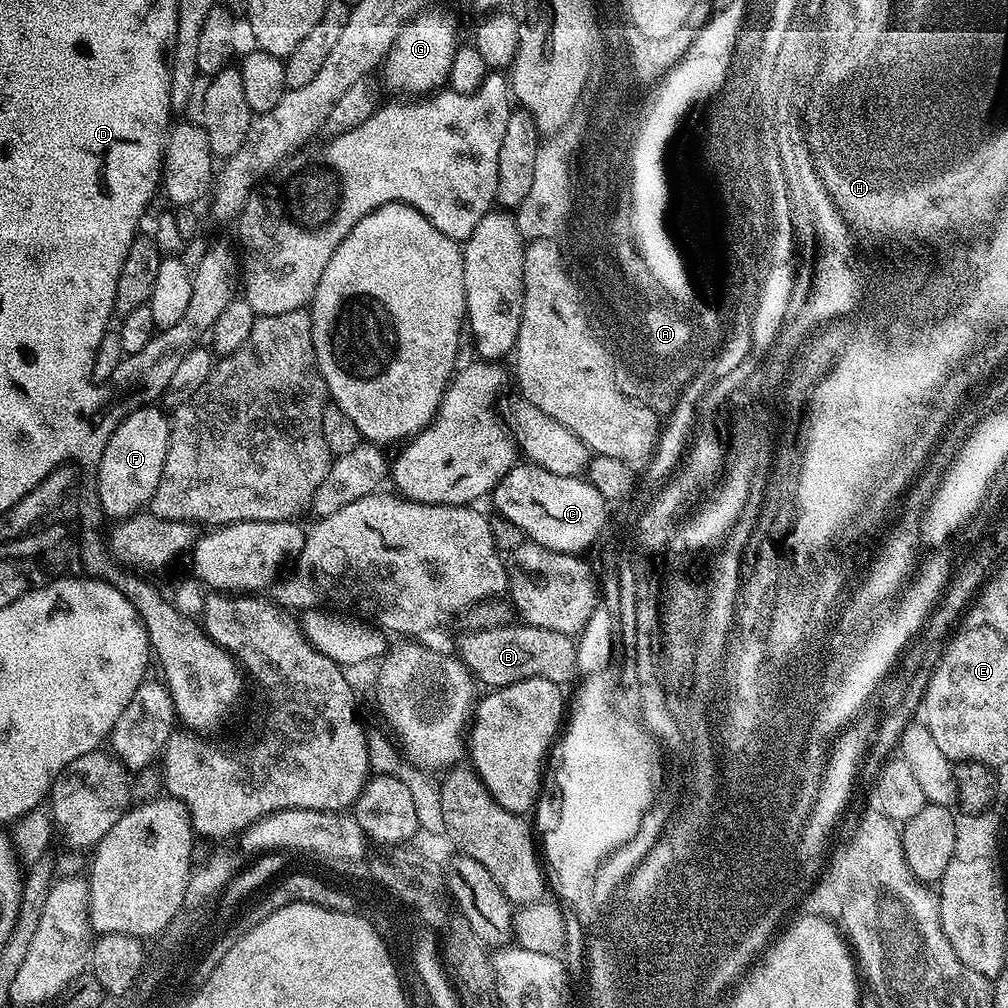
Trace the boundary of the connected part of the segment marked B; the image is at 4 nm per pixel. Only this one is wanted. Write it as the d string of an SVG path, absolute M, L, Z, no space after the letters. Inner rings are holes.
M523 622L480 626L477 629L477 632L468 632L461 638L458 658L483 687L485 684L485 689L505 688L530 678L542 678L561 686L567 686L575 676L577 679L577 641L573 637L554 630L533 628L531 624Z

